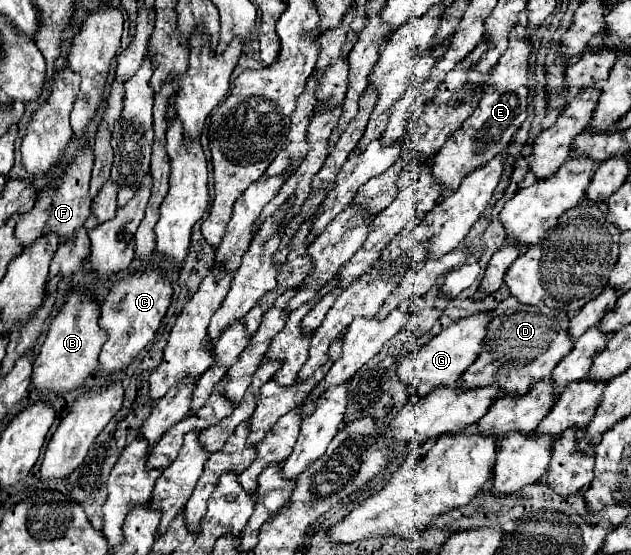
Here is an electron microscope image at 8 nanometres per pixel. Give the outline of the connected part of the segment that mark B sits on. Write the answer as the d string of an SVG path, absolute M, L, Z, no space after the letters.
M73 292L59 314L55 316L47 338L41 346L41 352L33 360L33 372L31 372L31 384L37 392L55 392L55 394L67 394L71 390L77 390L83 386L85 378L89 378L99 368L99 352L103 346L103 330L97 324L99 320L99 308L93 302L91 296Z

